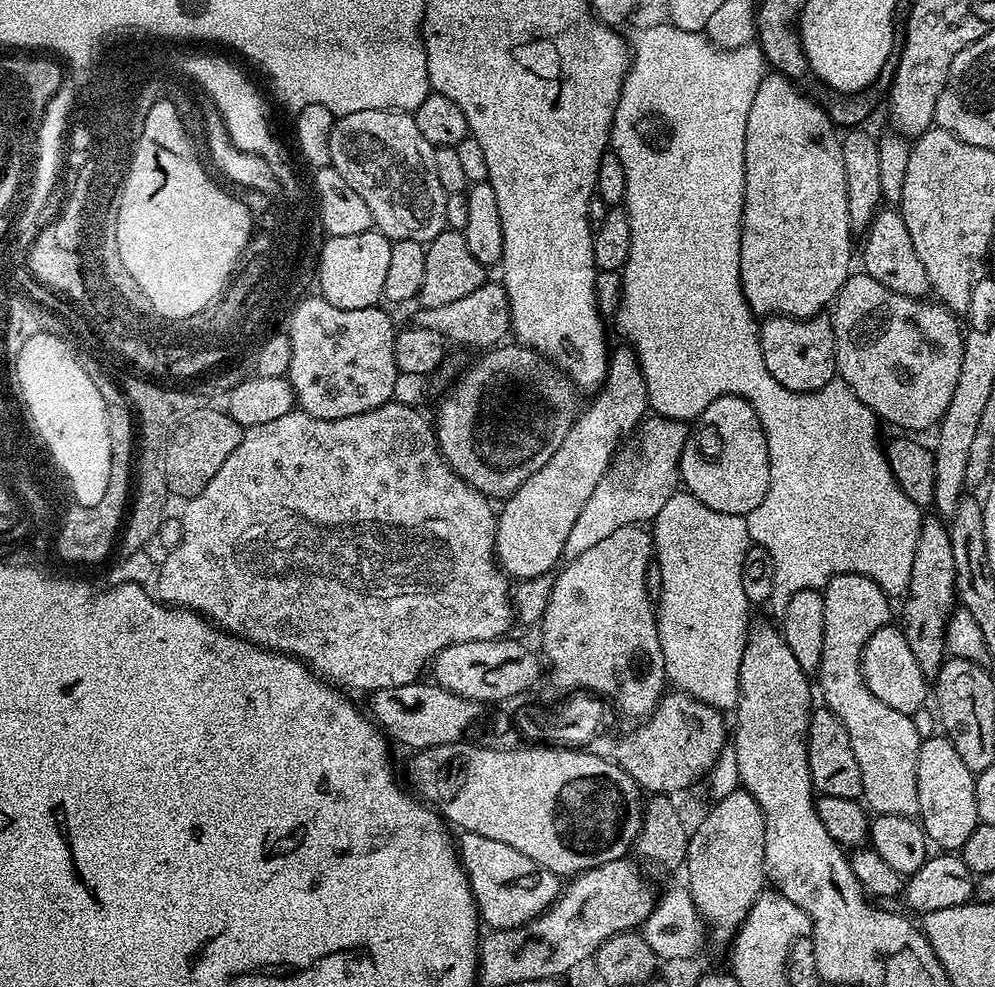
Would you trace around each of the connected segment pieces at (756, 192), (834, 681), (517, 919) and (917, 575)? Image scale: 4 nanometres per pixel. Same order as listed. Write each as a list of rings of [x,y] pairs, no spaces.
[[[765,75],[764,81],[758,86],[758,94],[754,94],[754,103],[750,105],[750,118],[746,118],[746,150],[744,151],[746,186],[744,187],[744,227],[740,229],[740,285],[750,310],[760,318],[778,315],[793,316],[796,320],[809,320],[812,316],[821,315],[835,301],[838,290],[842,290],[842,286],[853,271],[854,233],[850,226],[850,212],[846,210],[846,166],[842,166],[840,136],[827,111],[813,97],[812,101],[795,87],[799,88],[787,76]]]
[[[847,572],[846,574],[838,574],[831,576],[828,579],[828,584],[822,590],[824,594],[824,633],[822,634],[822,654],[820,655],[820,666],[818,669],[818,677],[820,676],[820,688],[818,684],[818,692],[824,695],[822,700],[823,707],[829,708],[833,714],[842,722],[842,726],[846,726],[846,734],[850,734],[850,746],[854,750],[854,758],[858,758],[858,770],[862,770],[862,797],[863,803],[867,805],[873,813],[885,816],[886,814],[898,814],[899,816],[915,817],[920,811],[918,806],[918,782],[916,775],[918,774],[918,750],[920,749],[920,741],[922,732],[916,729],[916,720],[906,714],[898,714],[898,710],[890,710],[890,706],[886,706],[886,702],[881,702],[873,692],[870,691],[870,686],[866,686],[864,675],[862,674],[862,666],[860,659],[862,658],[862,650],[866,646],[866,642],[870,642],[870,634],[874,634],[874,630],[882,630],[892,617],[892,608],[890,605],[890,597],[878,586],[878,582],[874,582],[869,576],[862,574],[854,574]]]
[[[460,832],[458,855],[476,898],[476,911],[489,929],[522,926],[542,915],[560,895],[561,877],[546,870],[546,866],[538,866],[534,858],[526,858],[526,854],[514,850],[514,846],[505,846],[494,838],[482,838],[482,834],[473,832]]]
[[[925,519],[920,525],[918,546],[914,550],[914,566],[904,603],[904,637],[922,666],[922,674],[935,678],[946,659],[946,626],[958,599],[955,584],[954,550],[951,549],[949,525],[943,519]]]

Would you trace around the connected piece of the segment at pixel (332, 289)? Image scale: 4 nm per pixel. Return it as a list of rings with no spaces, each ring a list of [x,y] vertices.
[[[378,231],[362,234],[328,236],[319,245],[318,282],[319,295],[338,310],[362,310],[381,303],[386,286],[386,269],[390,263],[393,241]]]

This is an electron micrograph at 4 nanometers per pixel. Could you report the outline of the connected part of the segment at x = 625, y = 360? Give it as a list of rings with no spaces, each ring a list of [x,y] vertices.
[[[631,346],[623,347],[611,349],[603,384],[589,399],[593,400],[579,409],[566,438],[562,438],[562,446],[554,450],[550,462],[546,462],[538,474],[530,474],[520,489],[503,501],[504,509],[499,509],[496,518],[496,558],[499,567],[513,581],[549,574],[561,563],[566,538],[582,506],[586,506],[586,498],[594,494],[594,486],[598,486],[608,472],[608,465],[612,463],[622,441],[631,437],[636,425],[649,411],[646,378],[640,369],[636,351]]]

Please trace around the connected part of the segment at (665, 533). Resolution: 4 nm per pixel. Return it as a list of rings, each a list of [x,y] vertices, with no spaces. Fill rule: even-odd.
[[[687,490],[676,491],[666,502],[666,506],[662,506],[662,510],[658,510],[655,520],[650,524],[650,535],[654,545],[654,568],[660,571],[660,604],[655,605],[656,625],[658,626],[658,638],[662,646],[662,658],[664,659],[664,675],[669,681],[672,680],[679,691],[685,692],[686,695],[694,697],[696,700],[706,702],[710,706],[721,710],[735,709],[738,698],[740,697],[740,666],[742,664],[742,654],[744,647],[748,641],[748,633],[750,631],[750,623],[748,624],[748,611],[750,605],[746,598],[745,592],[742,590],[742,561],[746,559],[752,539],[748,533],[748,521],[745,517],[738,514],[722,514],[718,510],[710,510],[702,502],[698,502],[698,498],[694,498],[694,494]]]

